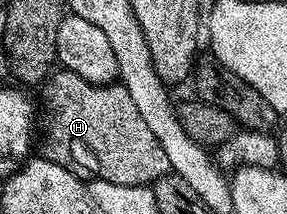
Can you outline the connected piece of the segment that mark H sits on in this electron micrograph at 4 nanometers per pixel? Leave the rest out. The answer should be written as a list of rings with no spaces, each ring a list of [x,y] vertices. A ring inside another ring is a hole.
[[[55,70],[42,85],[41,91],[43,108],[41,104],[41,135],[37,140],[37,148],[43,151],[40,152],[42,159],[57,162],[57,166],[65,166],[65,170],[84,182],[104,180],[121,182],[121,186],[151,186],[171,172],[169,158],[165,158],[161,142],[157,142],[156,136],[150,132],[149,125],[141,118],[133,98],[129,98],[129,90],[125,90],[122,82],[91,84],[81,78],[81,74]]]

